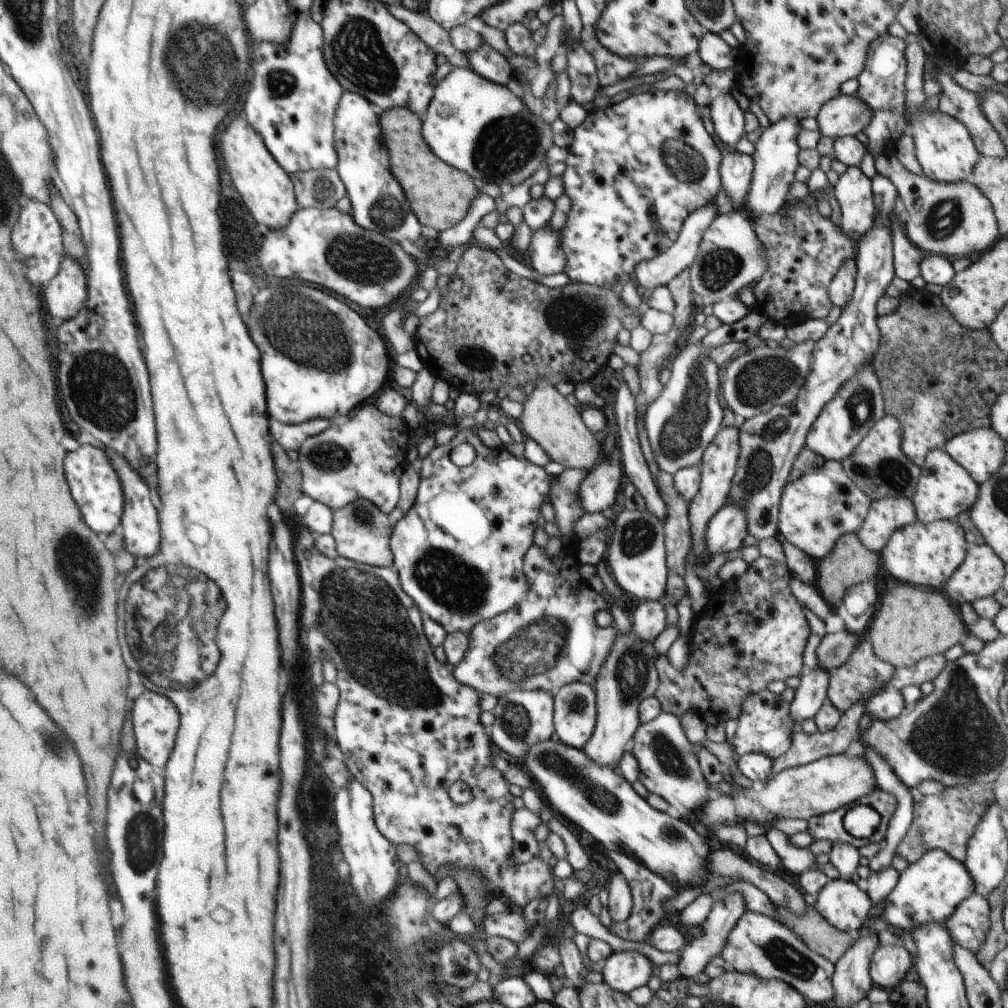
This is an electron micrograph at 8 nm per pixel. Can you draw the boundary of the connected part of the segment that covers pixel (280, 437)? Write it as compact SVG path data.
M270 418L270 434L274 436L274 440L284 448L284 450L298 450L302 446L302 442L321 434L326 428L329 428L334 420L325 420L324 418L314 418L302 422L301 424L288 425L280 424L278 420Z

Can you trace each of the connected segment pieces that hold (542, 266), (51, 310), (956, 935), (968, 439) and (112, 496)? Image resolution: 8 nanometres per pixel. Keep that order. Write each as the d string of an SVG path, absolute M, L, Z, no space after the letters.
M544 226L532 234L532 242L528 248L530 264L541 275L548 276L564 273L566 256L560 244L559 232Z
M65 254L59 273L44 288L48 314L56 322L70 321L84 308L88 298L86 282L82 266Z
M973 893L956 906L944 926L955 944L979 954L990 929L990 914L987 898Z
M983 427L949 439L944 450L980 485L1005 463L1005 444L991 427Z
M88 444L70 452L64 460L66 478L72 490L72 496L86 520L86 524L98 534L110 534L121 524L124 493L116 472L106 457L106 451Z

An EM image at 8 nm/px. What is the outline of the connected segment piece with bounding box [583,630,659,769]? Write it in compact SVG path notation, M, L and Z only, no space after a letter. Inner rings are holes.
M630 630L628 634L618 631L616 642L606 662L602 664L599 676L594 680L597 720L594 733L583 749L588 759L600 767L617 768L635 738L636 730L639 730L638 726L641 724L640 704L652 697L658 689L659 676L655 666L657 656L653 643L636 636L634 630Z

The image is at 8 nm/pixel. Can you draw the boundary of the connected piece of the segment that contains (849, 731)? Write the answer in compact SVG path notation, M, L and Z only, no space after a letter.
M860 700L840 713L840 721L832 731L806 735L802 730L794 730L791 748L773 762L773 774L805 766L823 757L846 753L850 744L859 739L860 718L866 713L866 704L866 700Z

